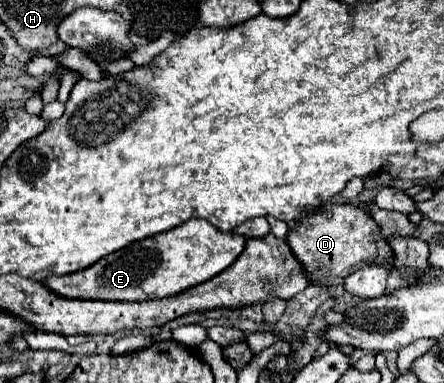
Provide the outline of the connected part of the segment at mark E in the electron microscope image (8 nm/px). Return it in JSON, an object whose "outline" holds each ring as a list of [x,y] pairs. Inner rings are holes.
{"outline":[[[190,218],[188,222],[130,244],[114,254],[104,256],[96,264],[76,274],[54,276],[46,282],[60,296],[92,298],[92,300],[120,300],[120,302],[144,302],[180,294],[196,284],[210,280],[228,268],[244,250],[246,238],[234,232],[222,232],[202,218]]]}

